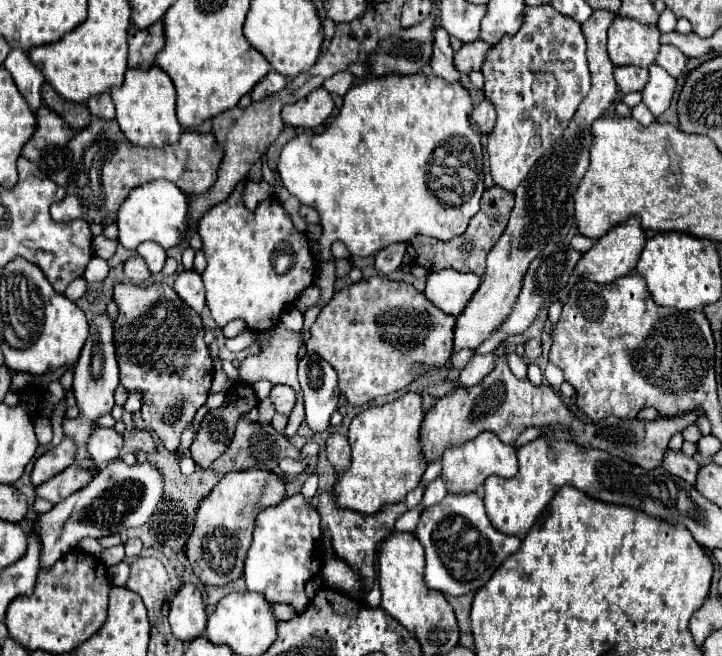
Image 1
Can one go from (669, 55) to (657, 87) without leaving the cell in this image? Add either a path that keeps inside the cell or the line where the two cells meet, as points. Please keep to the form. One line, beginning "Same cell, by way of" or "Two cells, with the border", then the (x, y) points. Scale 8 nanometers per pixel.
Two cells, with the border (655, 63), (658, 64), (658, 66), (661, 66), (666, 72), (668, 72), (668, 74), (670, 74), (670, 76), (673, 76), (676, 79)

